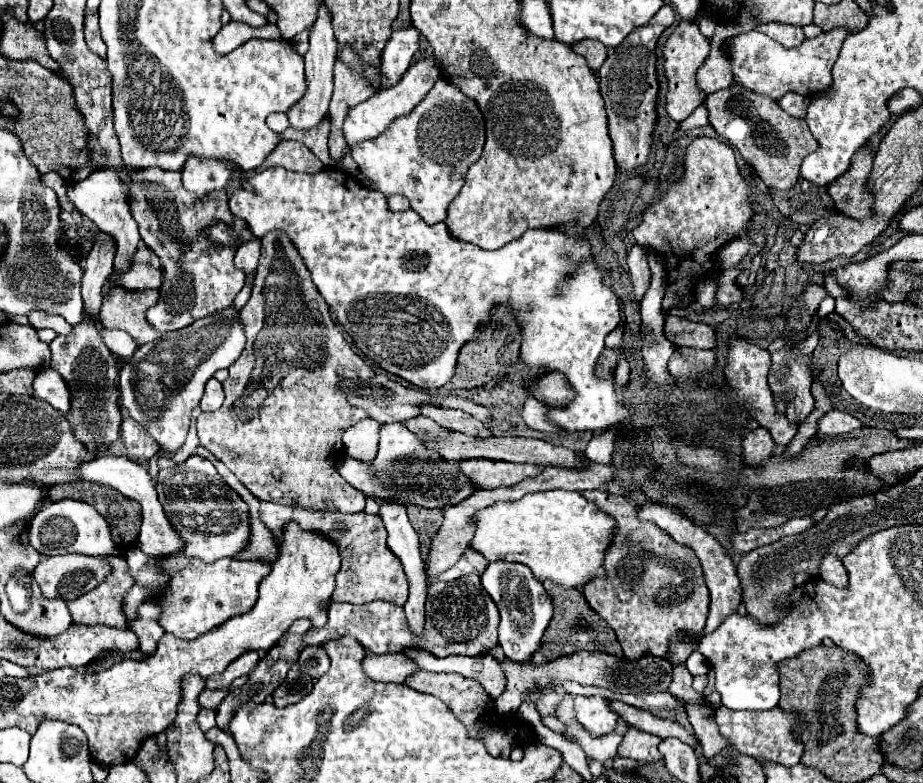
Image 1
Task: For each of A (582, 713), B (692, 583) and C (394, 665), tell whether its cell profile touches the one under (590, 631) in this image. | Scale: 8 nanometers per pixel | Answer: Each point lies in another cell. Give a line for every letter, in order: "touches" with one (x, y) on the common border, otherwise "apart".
A: apart
B: touches (604, 621)
C: apart

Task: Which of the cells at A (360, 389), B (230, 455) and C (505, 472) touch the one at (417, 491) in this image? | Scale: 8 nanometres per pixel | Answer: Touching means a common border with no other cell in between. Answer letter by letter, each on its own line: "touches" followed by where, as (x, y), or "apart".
A: touches (392, 422)
B: touches (345, 478)
C: touches (466, 476)

